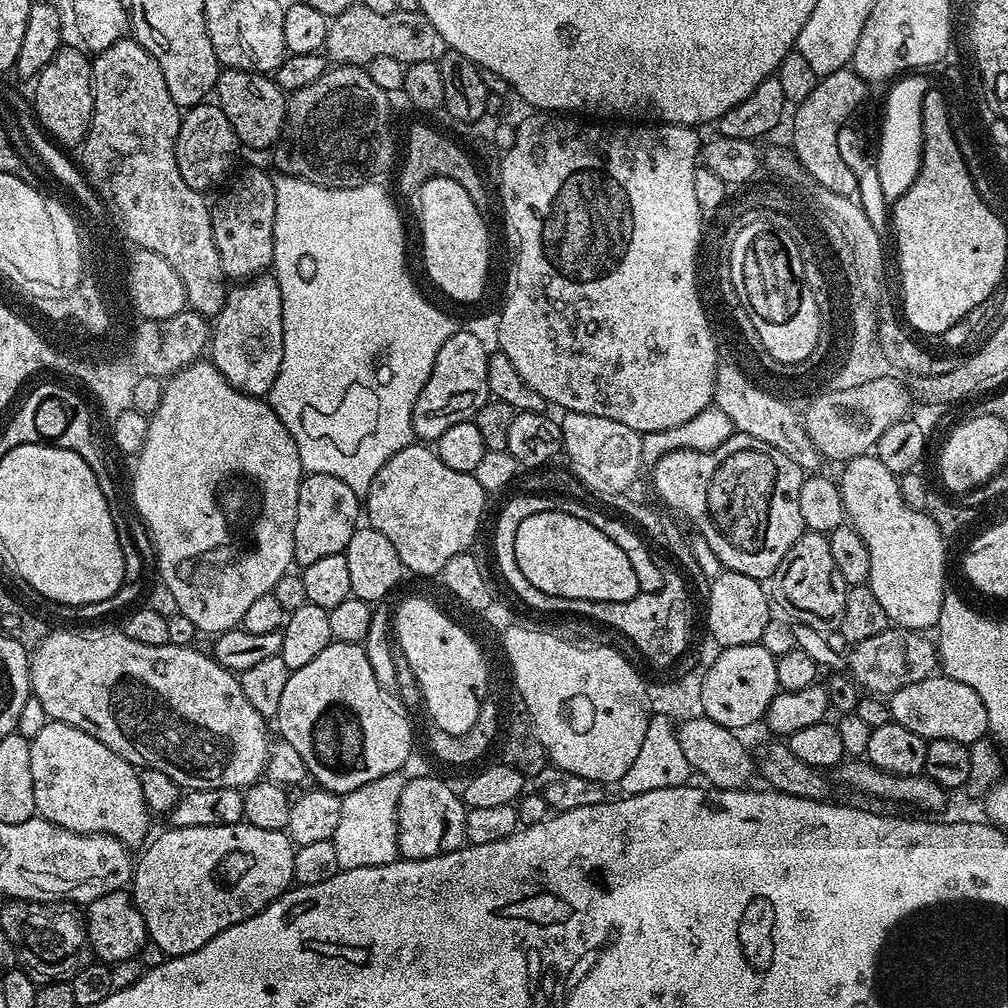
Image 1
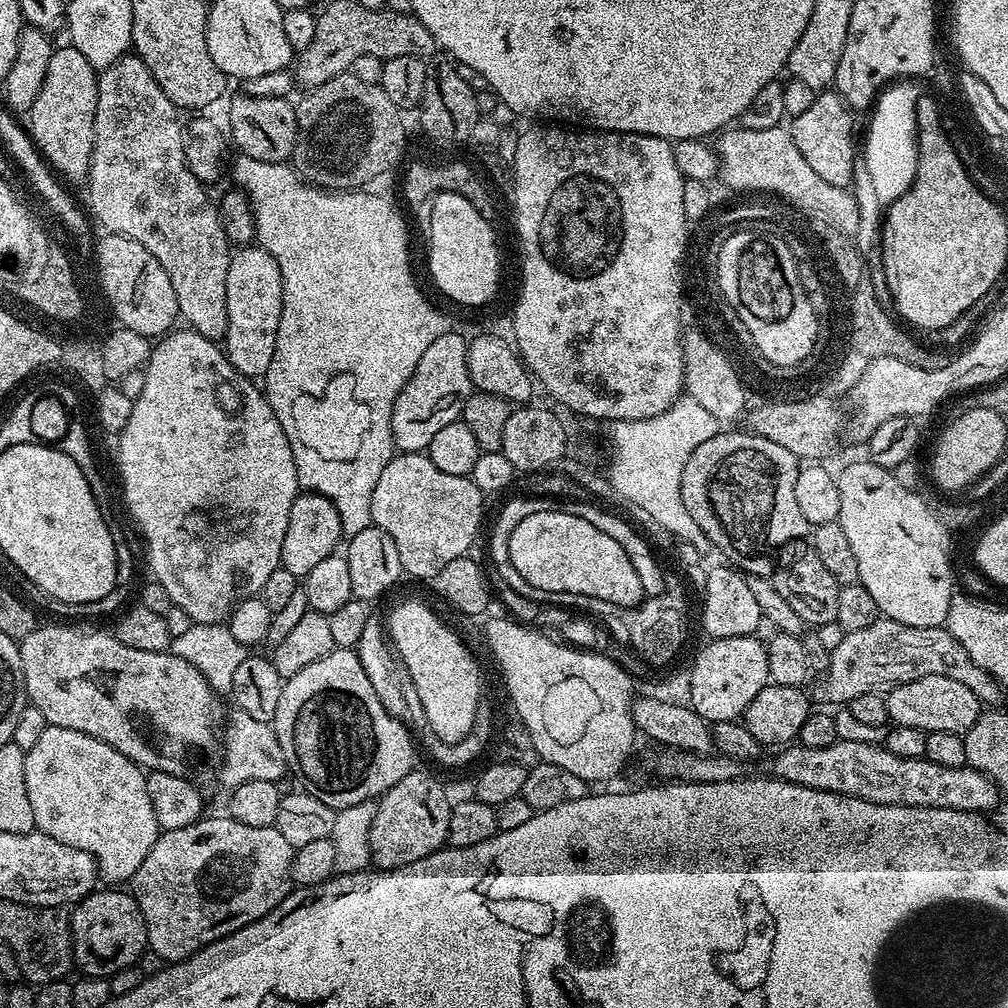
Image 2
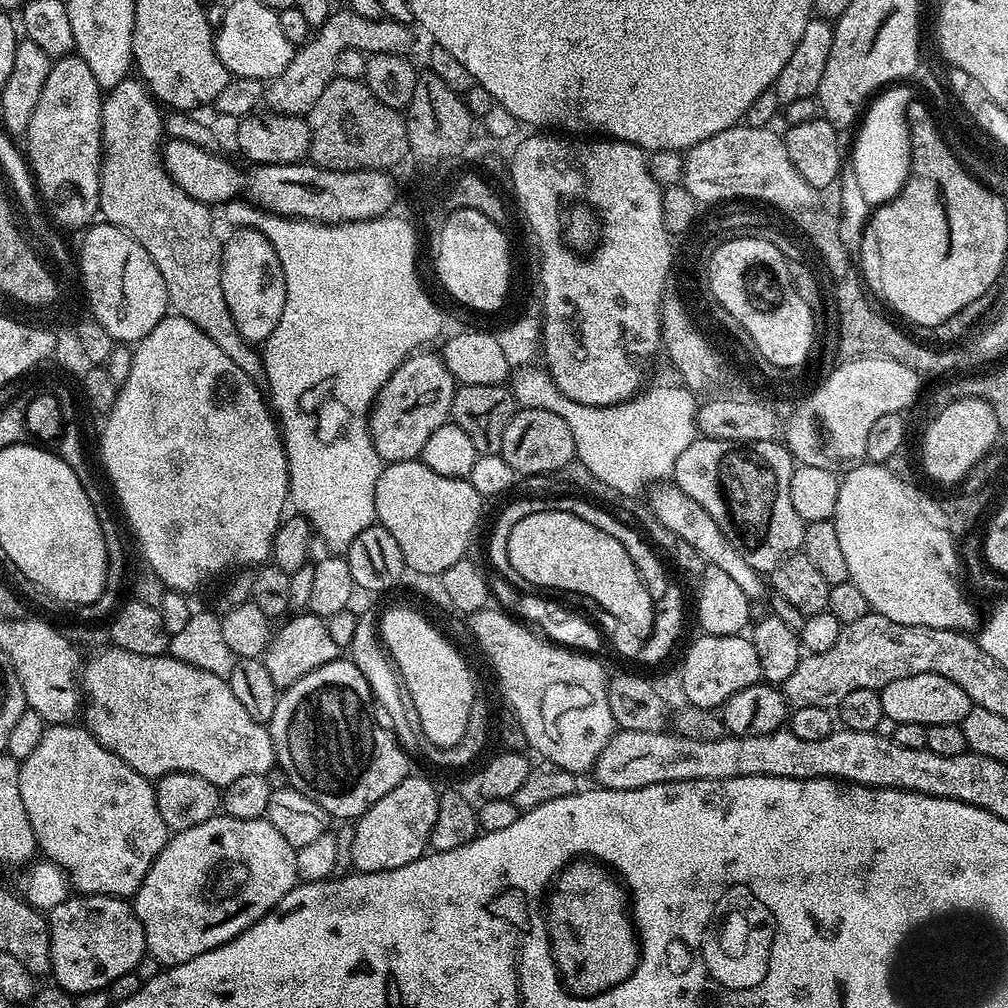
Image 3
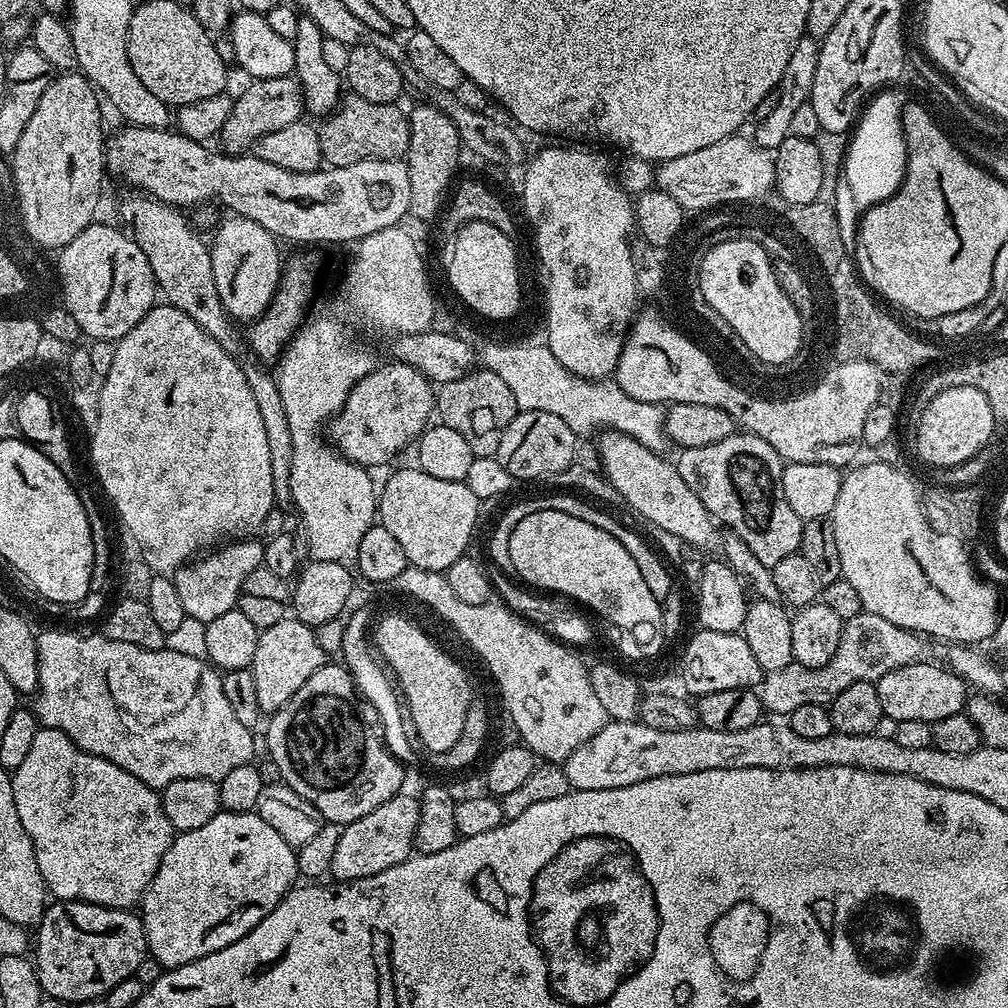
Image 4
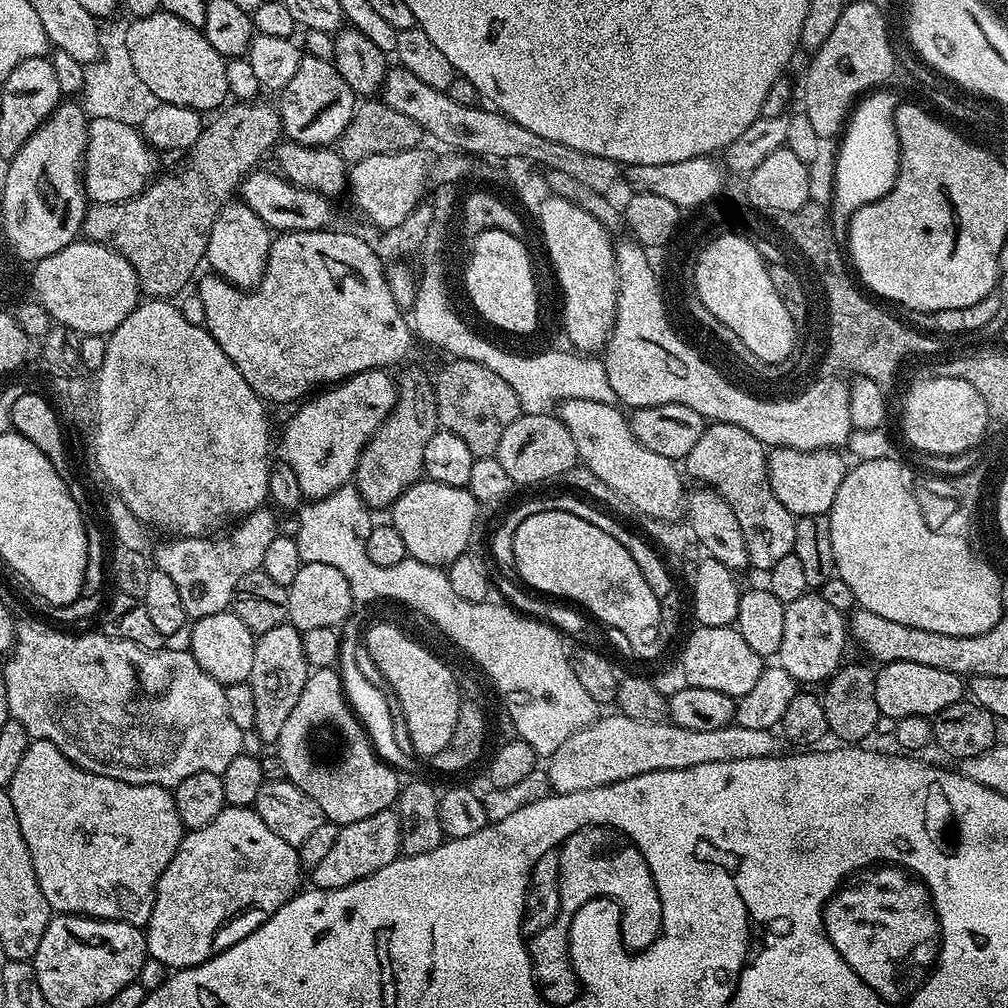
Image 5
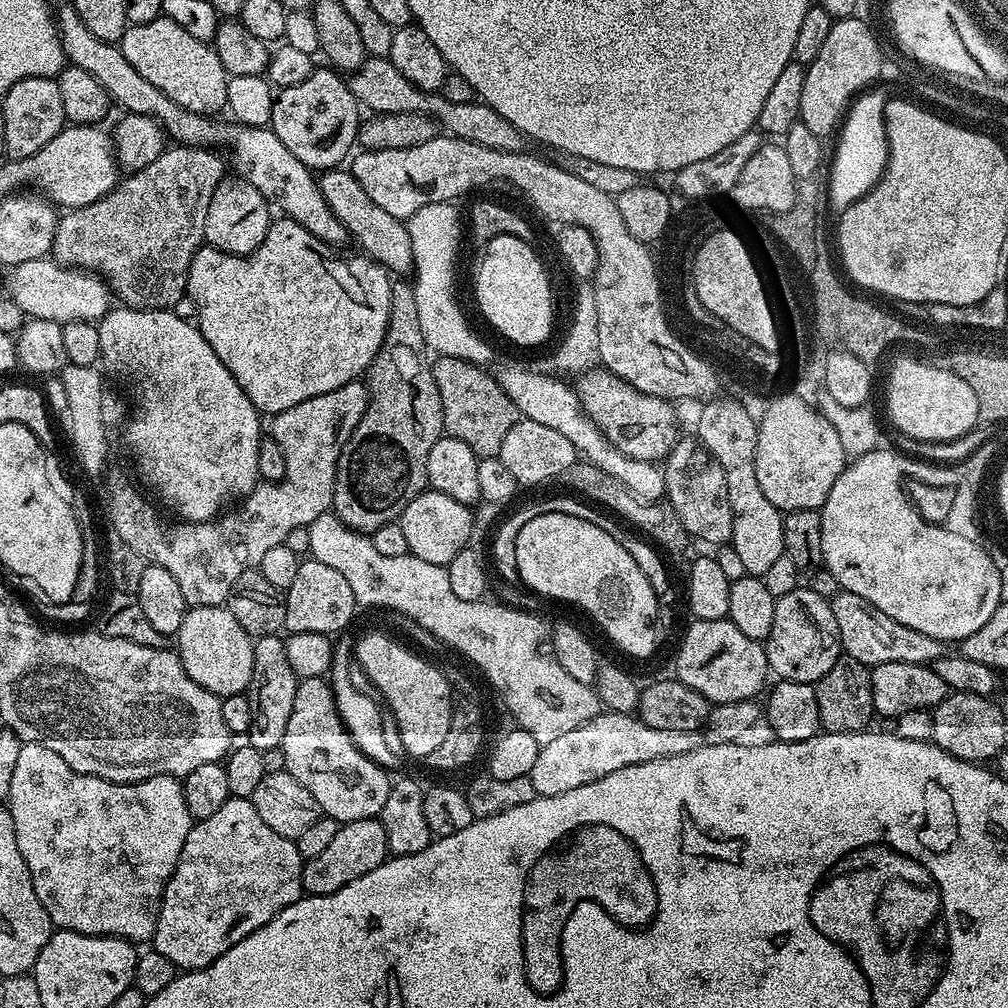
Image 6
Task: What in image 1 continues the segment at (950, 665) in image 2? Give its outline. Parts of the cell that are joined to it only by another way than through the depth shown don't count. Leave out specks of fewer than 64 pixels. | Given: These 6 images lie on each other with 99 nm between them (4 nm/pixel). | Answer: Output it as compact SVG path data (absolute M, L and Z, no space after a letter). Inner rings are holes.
M889 626L882 634L874 634L874 638L851 645L846 656L847 671L865 693L881 698L902 686L910 686L910 682L922 682L922 678L933 675L938 668L937 645L924 636L927 635L911 628Z

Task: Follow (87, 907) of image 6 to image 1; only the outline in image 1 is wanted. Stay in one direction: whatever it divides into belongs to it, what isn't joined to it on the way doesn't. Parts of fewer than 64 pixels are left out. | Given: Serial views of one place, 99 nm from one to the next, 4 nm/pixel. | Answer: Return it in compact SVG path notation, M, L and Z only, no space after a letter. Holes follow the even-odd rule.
M49 720L30 741L30 778L34 778L34 802L39 819L49 820L78 834L101 832L113 836L121 840L129 850L139 849L149 839L150 813L146 798L142 798L142 782L136 765L114 754L110 746L86 734L86 730L78 730L78 726L70 726L66 722Z

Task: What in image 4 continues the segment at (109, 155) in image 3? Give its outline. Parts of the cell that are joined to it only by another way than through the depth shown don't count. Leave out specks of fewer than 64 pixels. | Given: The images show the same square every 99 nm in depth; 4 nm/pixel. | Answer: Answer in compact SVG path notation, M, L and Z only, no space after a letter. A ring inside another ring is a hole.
M128 194L124 205L120 208L120 216L125 220L127 231L133 240L138 242L142 254L150 262L150 270L156 279L157 289L163 299L182 310L189 316L230 358L240 364L242 374L246 374L246 383L254 393L254 402L258 402L258 411L266 430L266 443L270 449L270 470L274 474L275 507L293 507L290 490L290 466L294 462L294 434L290 430L290 422L286 418L286 406L282 406L282 394L278 394L275 375L267 372L265 365L252 355L248 341L239 332L237 321L229 316L222 306L222 298L218 298L218 286L214 286L214 266L212 265L212 249L207 239L203 240L194 227L193 221L183 216L179 207L164 204L161 200L153 200L147 194Z

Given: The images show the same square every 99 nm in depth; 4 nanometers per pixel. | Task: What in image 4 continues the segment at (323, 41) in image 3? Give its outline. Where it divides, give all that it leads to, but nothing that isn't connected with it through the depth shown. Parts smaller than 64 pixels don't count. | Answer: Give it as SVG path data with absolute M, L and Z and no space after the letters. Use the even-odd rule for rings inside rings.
M295 75L282 78L266 78L252 80L232 101L230 118L226 118L226 126L222 133L223 147L232 154L244 154L266 134L274 134L274 130L283 130L291 124L301 123L305 115L304 95Z

